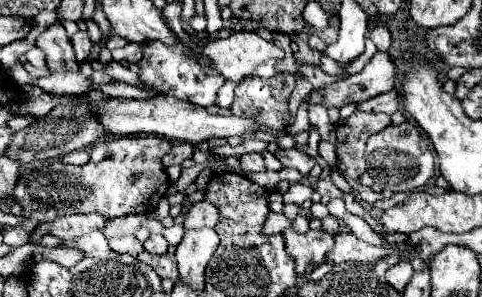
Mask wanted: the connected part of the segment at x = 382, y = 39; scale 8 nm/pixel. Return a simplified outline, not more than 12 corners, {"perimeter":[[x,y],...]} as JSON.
{"perimeter":[[373,26],[369,38],[379,52],[391,46],[391,34],[383,26]]}

